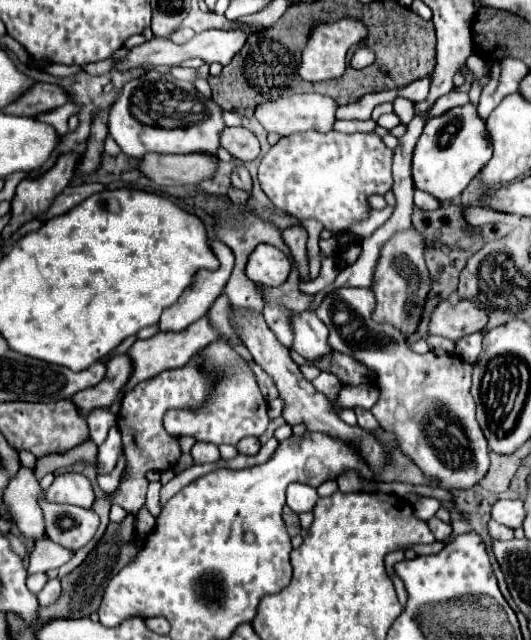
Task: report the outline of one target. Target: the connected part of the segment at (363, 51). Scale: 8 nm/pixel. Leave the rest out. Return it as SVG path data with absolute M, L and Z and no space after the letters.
M360 46L352 60L352 68L366 68L372 62L374 62L374 52L368 46Z

